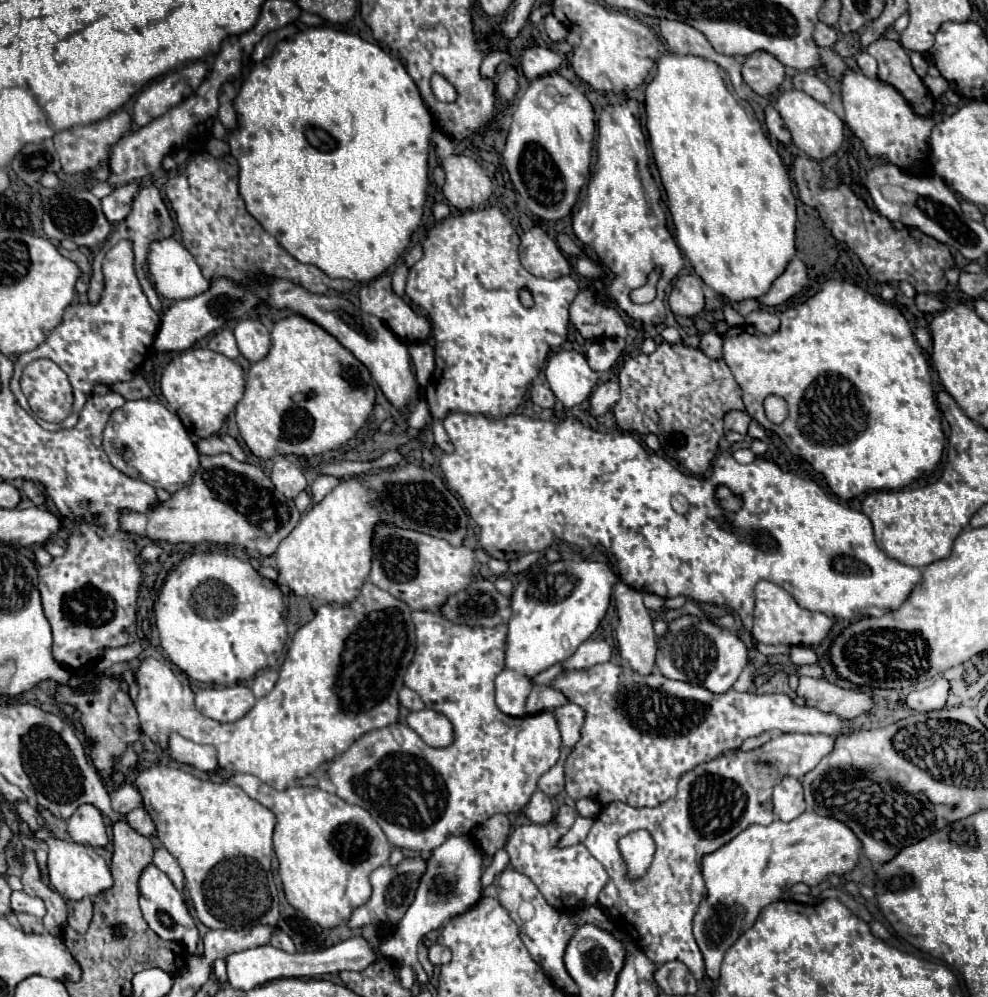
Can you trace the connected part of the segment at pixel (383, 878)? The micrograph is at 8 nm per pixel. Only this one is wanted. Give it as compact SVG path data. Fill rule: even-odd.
M410 857L410 859L404 859L400 865L394 867L388 867L384 869L378 867L372 875L370 875L370 885L372 885L372 895L370 899L362 905L362 907L356 907L348 919L348 927L350 929L360 929L364 925L370 925L370 923L376 923L376 925L396 925L402 915L406 913L406 909L410 907L410 903L414 901L414 893L416 893L416 887L418 887L418 881L422 877L426 869L426 861L422 857Z

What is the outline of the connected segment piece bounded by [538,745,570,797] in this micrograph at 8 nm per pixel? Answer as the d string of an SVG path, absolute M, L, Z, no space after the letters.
M560 745L560 759L538 781L538 789L544 791L548 797L556 797L564 789L564 761L568 753L570 753L570 745Z

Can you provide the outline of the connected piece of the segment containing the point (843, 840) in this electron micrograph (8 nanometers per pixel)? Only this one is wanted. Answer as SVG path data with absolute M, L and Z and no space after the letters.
M806 811L788 823L750 825L730 843L706 855L702 859L702 875L710 895L704 897L694 915L694 939L704 955L706 975L718 981L724 953L756 923L766 905L780 899L780 893L786 893L794 883L816 887L828 875L850 873L858 865L860 851L862 843L850 827Z

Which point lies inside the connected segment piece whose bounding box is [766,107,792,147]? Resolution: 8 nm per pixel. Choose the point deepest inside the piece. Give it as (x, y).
(774, 122)

